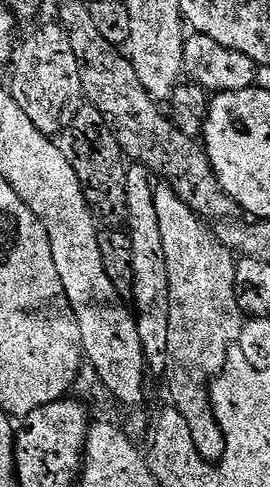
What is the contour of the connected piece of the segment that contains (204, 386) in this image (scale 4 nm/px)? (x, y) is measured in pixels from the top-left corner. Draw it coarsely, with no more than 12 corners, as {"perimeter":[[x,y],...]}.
{"perimeter":[[155,184],[169,270],[170,403],[225,454],[211,383],[245,319],[237,260]]}

